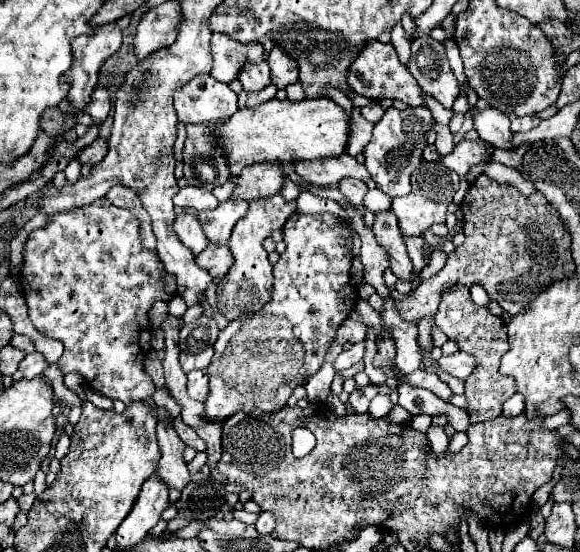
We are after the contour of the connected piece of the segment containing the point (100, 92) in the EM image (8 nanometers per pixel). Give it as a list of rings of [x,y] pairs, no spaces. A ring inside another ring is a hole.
[[[97,87],[95,93],[93,93],[93,99],[91,103],[87,105],[85,113],[89,113],[93,117],[93,123],[103,123],[109,115],[109,109],[111,109],[111,103],[109,103],[109,93],[105,87]]]

